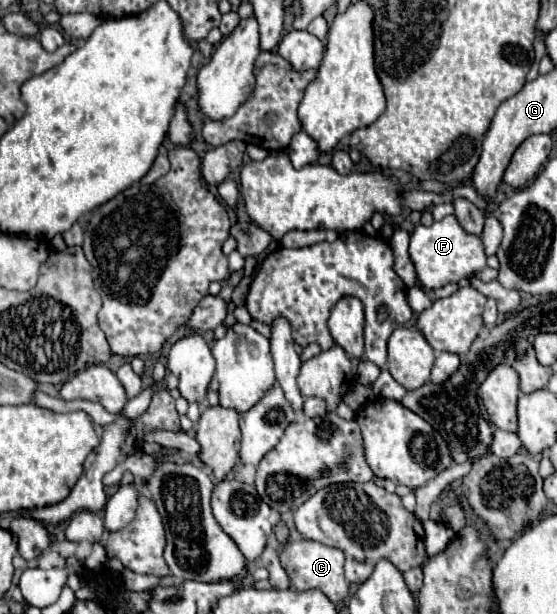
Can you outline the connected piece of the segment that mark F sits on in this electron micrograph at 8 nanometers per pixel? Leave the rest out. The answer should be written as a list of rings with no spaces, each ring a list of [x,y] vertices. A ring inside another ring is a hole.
[[[454,215],[434,221],[430,227],[418,225],[410,235],[410,259],[414,263],[418,281],[428,291],[440,289],[452,281],[460,281],[462,277],[486,267],[486,255],[480,237],[466,233]]]

